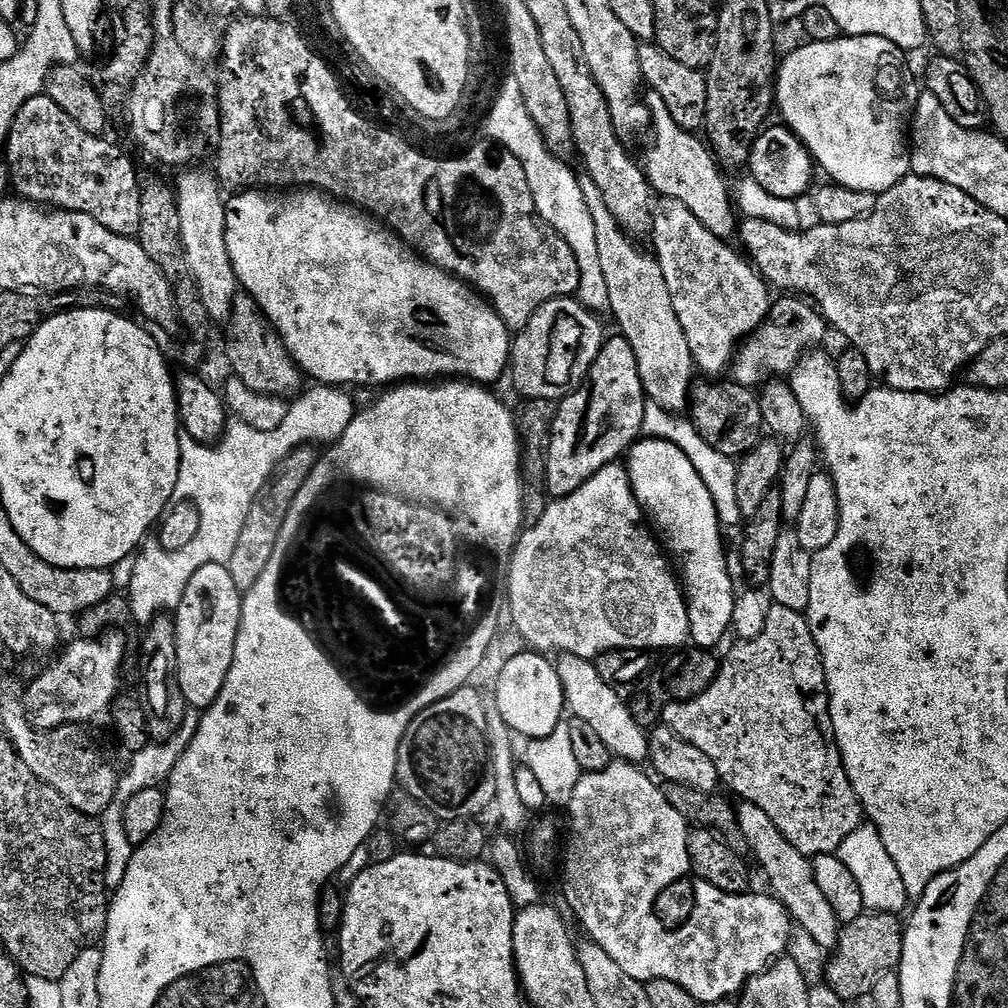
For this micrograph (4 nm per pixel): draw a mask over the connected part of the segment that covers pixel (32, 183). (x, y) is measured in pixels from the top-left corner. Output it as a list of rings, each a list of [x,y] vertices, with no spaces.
[[[47,94],[30,98],[18,110],[6,145],[6,163],[15,195],[52,210],[90,214],[106,230],[135,237],[141,217],[142,180],[136,177],[131,158],[106,139],[82,130]]]

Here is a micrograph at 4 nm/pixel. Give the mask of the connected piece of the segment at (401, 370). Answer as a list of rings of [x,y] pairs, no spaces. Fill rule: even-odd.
[[[240,190],[235,193],[236,196],[227,201],[226,204],[226,244],[227,249],[230,250],[230,262],[234,262],[234,274],[236,275],[237,285],[243,291],[248,292],[254,298],[254,302],[258,302],[258,306],[266,314],[266,318],[276,328],[277,334],[282,338],[282,342],[288,348],[288,353],[296,359],[296,364],[299,366],[301,373],[305,377],[311,378],[313,381],[319,382],[324,386],[381,386],[380,384],[388,384],[384,386],[396,386],[401,382],[436,382],[441,378],[463,378],[468,382],[475,382],[481,386],[492,386],[495,380],[505,379],[506,373],[510,368],[510,361],[512,358],[512,341],[514,339],[513,333],[509,332],[506,322],[501,318],[496,309],[476,291],[475,288],[469,286],[465,281],[461,280],[459,276],[452,275],[451,272],[445,272],[436,264],[430,264],[423,256],[419,255],[415,248],[408,247],[395,232],[386,224],[381,224],[374,216],[369,216],[367,212],[347,203],[341,202],[319,190]]]

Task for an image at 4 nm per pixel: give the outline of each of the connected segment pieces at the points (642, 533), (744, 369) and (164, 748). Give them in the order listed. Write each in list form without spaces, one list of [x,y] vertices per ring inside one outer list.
[[[619,463],[608,464],[602,470],[598,470],[598,474],[594,474],[594,478],[590,478],[574,494],[553,499],[548,505],[546,514],[542,514],[540,521],[521,531],[510,557],[507,592],[506,604],[510,612],[512,608],[510,619],[517,624],[518,629],[522,632],[522,638],[525,639],[527,647],[541,654],[556,652],[555,654],[577,656],[583,660],[595,661],[596,657],[604,652],[619,648],[642,648],[645,650],[672,648],[668,650],[680,650],[690,640],[688,602],[681,581],[678,579],[661,541],[654,535],[653,529],[644,515],[644,509],[640,506],[640,501],[636,499],[632,482],[628,477],[627,467],[621,466]]]
[[[784,294],[773,303],[768,318],[736,349],[732,357],[730,376],[743,388],[759,389],[773,378],[784,378],[799,366],[807,353],[819,349],[830,325],[807,299],[795,294]]]
[[[185,715],[184,720],[180,723],[178,734],[174,734],[170,739],[163,742],[151,742],[144,750],[140,750],[130,756],[128,769],[125,772],[123,769],[118,782],[115,802],[98,818],[100,829],[106,842],[106,870],[104,871],[104,877],[109,890],[115,890],[122,882],[122,878],[126,878],[126,866],[130,866],[130,858],[134,851],[134,845],[130,842],[130,838],[126,838],[124,806],[130,802],[130,798],[134,798],[134,794],[142,794],[142,790],[161,787],[167,781],[168,775],[171,774],[178,762],[178,758],[188,748],[188,743],[191,742],[196,733],[198,720],[195,715],[192,715],[193,717],[191,715]]]

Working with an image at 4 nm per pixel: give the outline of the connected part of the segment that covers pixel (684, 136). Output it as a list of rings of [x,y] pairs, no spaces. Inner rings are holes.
[[[649,91],[646,103],[652,111],[652,145],[644,160],[642,156],[642,167],[652,184],[653,193],[657,197],[665,196],[682,201],[686,210],[690,210],[690,214],[694,214],[694,218],[698,218],[698,222],[710,230],[710,234],[719,240],[731,241],[738,232],[738,212],[734,207],[730,184],[728,188],[724,181],[725,173],[711,147],[697,133],[682,130],[682,126],[670,118],[670,110],[666,110],[666,102],[662,102],[658,93]]]

